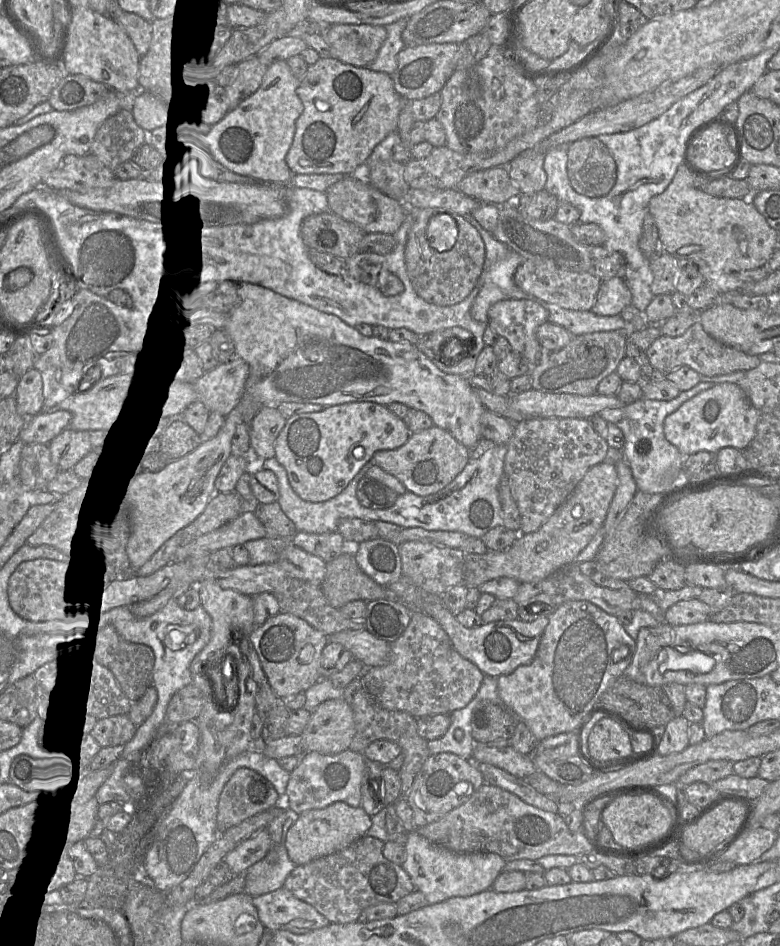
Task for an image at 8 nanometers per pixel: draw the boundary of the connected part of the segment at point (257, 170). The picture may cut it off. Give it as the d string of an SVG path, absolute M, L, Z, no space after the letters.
M286 61L271 63L260 87L209 128L208 157L228 171L257 182L288 185L296 174L289 169L285 158L295 134L295 122L303 112L296 94L299 84Z

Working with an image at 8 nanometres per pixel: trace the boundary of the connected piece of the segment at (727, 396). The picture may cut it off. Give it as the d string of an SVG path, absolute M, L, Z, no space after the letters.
M729 382L718 383L687 400L675 412L669 414L664 420L664 434L666 439L685 457L699 451L716 454L725 447L743 450L751 443L755 436L760 415L761 412L751 405L739 385Z

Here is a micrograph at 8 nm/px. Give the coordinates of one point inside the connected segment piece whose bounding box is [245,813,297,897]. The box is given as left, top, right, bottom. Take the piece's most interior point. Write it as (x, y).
(262, 878)

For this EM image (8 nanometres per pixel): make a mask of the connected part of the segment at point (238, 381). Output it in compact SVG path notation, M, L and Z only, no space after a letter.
M235 357L204 371L191 387L209 412L227 417L243 396L248 377L249 365Z

